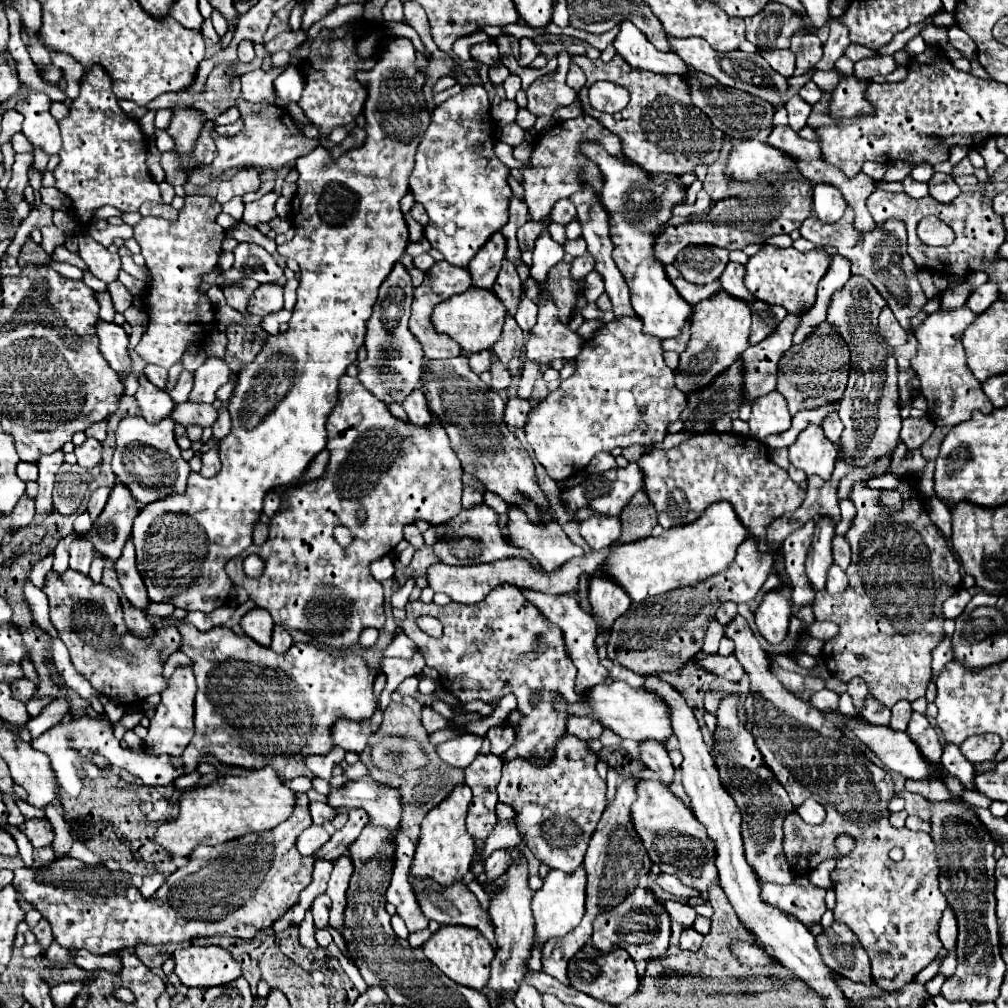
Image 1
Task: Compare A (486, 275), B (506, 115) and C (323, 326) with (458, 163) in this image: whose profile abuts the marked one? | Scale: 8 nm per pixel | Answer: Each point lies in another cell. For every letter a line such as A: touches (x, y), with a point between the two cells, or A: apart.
A: touches (480, 247)
B: touches (491, 117)
C: touches (415, 153)

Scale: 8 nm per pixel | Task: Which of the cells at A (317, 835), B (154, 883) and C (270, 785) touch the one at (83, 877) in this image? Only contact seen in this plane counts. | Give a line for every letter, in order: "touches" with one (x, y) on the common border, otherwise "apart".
A: touches (297, 838)
B: touches (154, 893)
C: touches (249, 832)

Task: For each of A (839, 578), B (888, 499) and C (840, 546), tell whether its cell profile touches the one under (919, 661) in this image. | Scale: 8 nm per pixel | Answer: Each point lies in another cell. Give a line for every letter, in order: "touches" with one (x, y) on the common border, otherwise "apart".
A: touches (843, 590)
B: touches (888, 506)
C: touches (850, 551)

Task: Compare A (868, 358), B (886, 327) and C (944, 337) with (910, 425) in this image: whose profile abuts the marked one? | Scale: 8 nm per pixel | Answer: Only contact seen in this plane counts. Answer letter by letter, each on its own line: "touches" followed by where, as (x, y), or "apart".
A: touches (900, 429)
B: apart
C: touches (931, 419)

